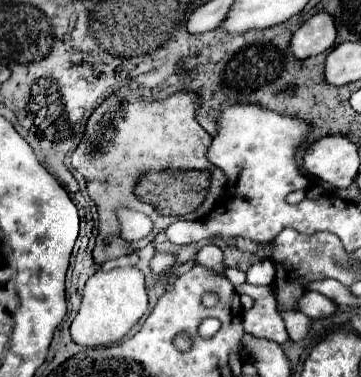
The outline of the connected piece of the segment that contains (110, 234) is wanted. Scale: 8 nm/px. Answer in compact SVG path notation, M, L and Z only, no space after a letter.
M123 86L113 92L89 118L85 136L77 146L71 164L77 172L81 172L87 180L89 196L97 206L99 212L99 234L93 248L95 264L103 264L111 258L119 258L135 250L133 242L125 242L119 236L119 222L115 218L117 206L127 206L139 212L145 212L153 220L153 234L139 242L139 248L147 244L157 232L165 230L175 218L163 218L155 212L153 206L147 206L131 194L139 174L145 170L161 170L161 168L175 168L175 170L211 170L213 184L211 194L207 194L207 202L199 206L195 212L185 216L185 220L199 220L205 218L215 204L219 202L227 187L225 174L207 160L207 150L211 146L211 136L199 126L195 120L195 110L199 106L199 96L193 92L177 92L163 102L147 102L147 90L137 86Z

